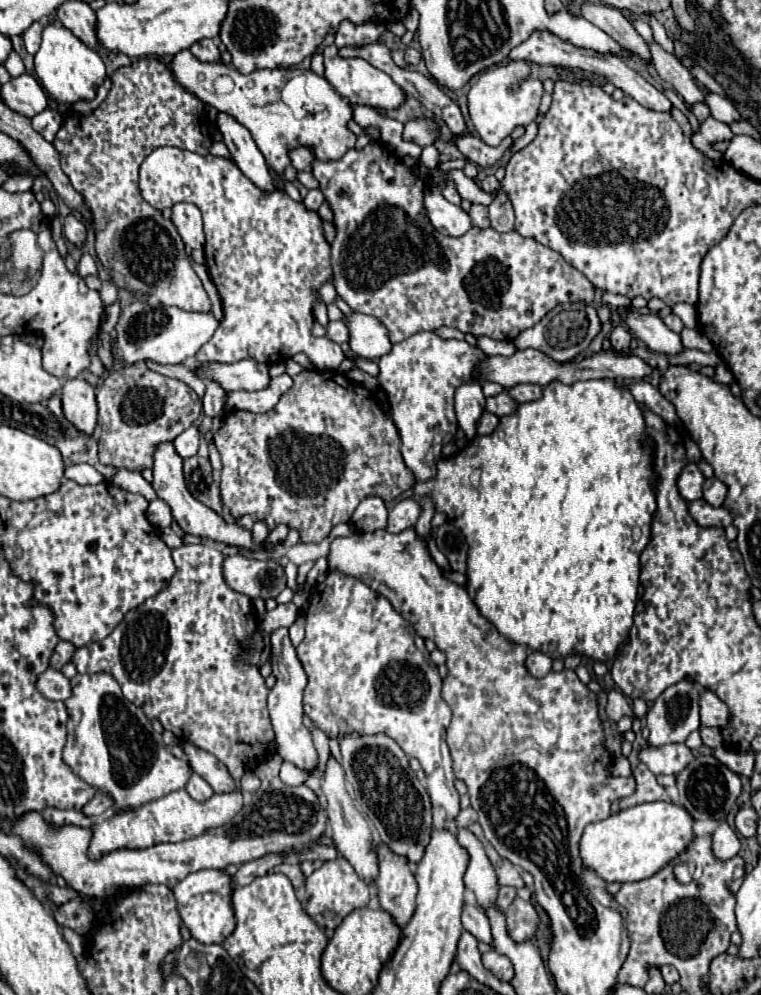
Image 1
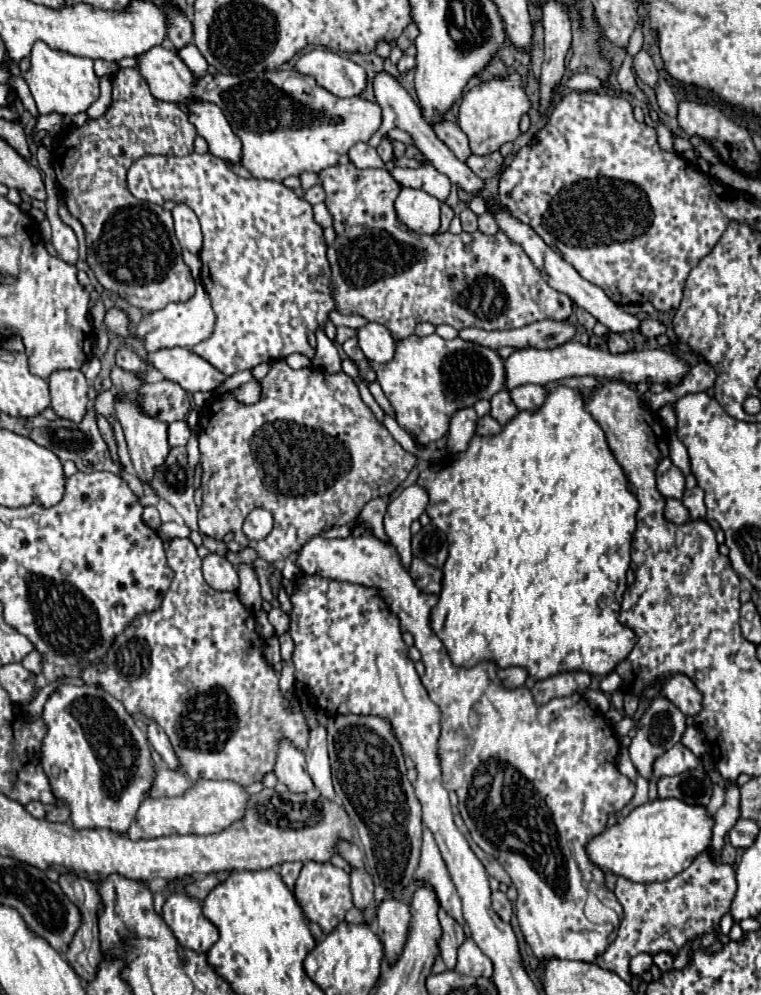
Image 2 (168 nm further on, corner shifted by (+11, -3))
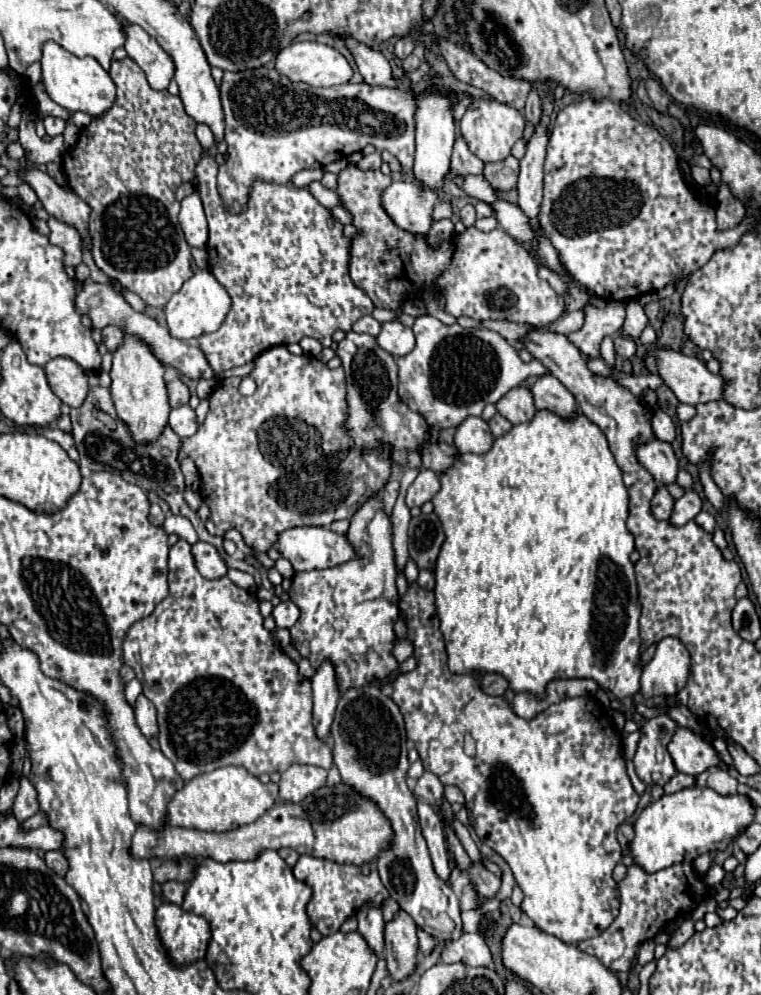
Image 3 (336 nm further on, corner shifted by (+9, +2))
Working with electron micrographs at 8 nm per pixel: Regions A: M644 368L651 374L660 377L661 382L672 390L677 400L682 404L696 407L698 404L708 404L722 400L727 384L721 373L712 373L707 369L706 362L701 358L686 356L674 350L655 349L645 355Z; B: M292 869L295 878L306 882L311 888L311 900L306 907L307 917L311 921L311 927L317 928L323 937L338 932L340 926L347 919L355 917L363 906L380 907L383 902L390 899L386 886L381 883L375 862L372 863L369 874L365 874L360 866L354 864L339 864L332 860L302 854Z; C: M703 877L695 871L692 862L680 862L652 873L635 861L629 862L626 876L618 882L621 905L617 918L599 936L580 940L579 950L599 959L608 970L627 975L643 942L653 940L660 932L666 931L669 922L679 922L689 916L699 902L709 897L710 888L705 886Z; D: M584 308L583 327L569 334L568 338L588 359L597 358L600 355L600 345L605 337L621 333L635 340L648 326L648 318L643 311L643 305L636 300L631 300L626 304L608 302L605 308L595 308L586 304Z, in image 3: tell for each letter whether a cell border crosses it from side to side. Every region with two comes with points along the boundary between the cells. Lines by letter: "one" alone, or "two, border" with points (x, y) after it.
A: one
B: one
C: one
D: two, border (625, 304), (625, 317), (620, 326), (620, 332)

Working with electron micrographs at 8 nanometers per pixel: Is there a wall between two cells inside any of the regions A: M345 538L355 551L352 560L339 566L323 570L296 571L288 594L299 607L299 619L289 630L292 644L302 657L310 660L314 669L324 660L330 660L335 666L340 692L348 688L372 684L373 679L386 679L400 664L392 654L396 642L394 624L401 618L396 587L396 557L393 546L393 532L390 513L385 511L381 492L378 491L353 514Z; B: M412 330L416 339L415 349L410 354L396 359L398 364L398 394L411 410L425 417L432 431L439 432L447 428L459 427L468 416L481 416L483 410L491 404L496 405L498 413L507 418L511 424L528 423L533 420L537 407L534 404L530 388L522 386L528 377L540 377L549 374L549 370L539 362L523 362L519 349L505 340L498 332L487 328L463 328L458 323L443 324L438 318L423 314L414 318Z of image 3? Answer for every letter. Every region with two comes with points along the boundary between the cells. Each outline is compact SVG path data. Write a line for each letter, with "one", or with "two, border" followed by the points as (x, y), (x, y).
A: one
B: two, border (520, 385), (511, 388), (496, 405)

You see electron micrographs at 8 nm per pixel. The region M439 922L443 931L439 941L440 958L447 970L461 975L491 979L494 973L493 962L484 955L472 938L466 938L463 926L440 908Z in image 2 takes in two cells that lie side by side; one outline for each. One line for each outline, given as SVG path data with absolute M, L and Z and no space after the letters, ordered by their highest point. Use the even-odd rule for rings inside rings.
M440 908L438 916L443 931L439 941L440 958L447 970L454 970L457 964L458 949L466 940L463 926L446 915L443 908Z
M466 938L458 949L454 971L461 975L491 979L494 973L493 962L484 955L472 938Z

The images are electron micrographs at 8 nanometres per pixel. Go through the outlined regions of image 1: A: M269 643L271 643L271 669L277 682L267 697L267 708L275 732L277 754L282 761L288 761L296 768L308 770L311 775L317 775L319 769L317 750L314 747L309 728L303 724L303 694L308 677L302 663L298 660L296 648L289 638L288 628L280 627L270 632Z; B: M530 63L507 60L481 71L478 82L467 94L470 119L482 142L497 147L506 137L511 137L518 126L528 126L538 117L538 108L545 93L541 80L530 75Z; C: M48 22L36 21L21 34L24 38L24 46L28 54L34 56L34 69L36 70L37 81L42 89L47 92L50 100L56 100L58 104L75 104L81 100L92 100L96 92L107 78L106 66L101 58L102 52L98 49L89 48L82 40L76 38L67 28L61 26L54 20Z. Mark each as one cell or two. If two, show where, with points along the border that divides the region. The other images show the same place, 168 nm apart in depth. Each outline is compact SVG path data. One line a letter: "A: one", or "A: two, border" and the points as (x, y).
A: one
B: one
C: two, border (45, 24), (41, 31), (39, 47), (34, 55)

